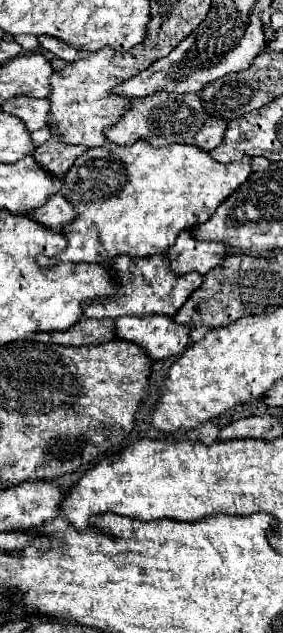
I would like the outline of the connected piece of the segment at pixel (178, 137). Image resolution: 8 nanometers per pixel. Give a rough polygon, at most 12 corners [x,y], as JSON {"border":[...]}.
{"border":[[151,94],[105,136],[119,146],[193,142],[199,94]]}

